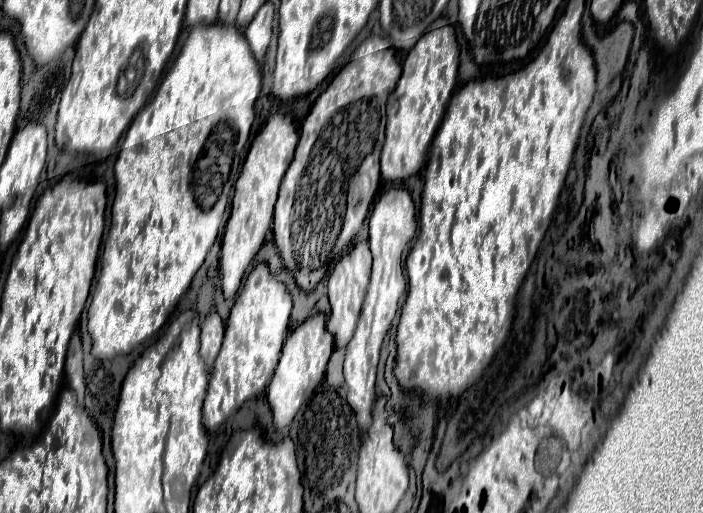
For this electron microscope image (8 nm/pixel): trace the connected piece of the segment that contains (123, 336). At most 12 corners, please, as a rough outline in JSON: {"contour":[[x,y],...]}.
{"contour":[[196,26],[130,124],[92,354],[156,334],[210,252],[260,68]]}

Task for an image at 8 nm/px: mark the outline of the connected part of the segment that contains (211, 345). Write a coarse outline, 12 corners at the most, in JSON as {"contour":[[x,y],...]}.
{"contour":[[210,312],[202,324],[200,356],[214,366],[222,340],[224,322]]}

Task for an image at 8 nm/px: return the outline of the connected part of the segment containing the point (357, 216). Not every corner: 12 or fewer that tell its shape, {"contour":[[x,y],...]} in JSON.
{"contour":[[384,130],[370,156],[350,178],[348,208],[334,254],[362,228],[380,182]]}

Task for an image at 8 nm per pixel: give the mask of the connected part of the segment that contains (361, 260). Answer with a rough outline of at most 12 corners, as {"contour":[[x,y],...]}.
{"contour":[[354,246],[330,272],[328,330],[354,336],[370,284],[370,248]]}

